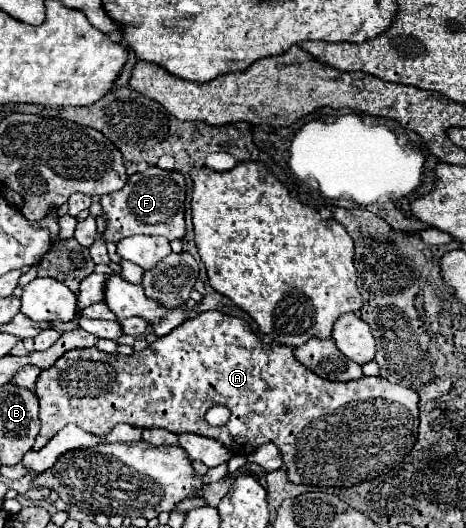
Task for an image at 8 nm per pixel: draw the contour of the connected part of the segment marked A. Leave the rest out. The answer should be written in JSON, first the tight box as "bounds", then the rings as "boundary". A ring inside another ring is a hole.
{"bounds":[33,311,419,487],"boundary":[[[205,311],[193,319],[187,319],[169,335],[159,337],[143,353],[129,357],[117,353],[103,353],[97,347],[71,349],[55,361],[55,365],[41,371],[35,393],[39,397],[41,431],[35,439],[33,451],[43,445],[67,423],[81,427],[83,431],[105,437],[115,425],[129,423],[133,427],[161,427],[173,433],[197,433],[221,441],[233,455],[247,457],[259,445],[275,443],[287,465],[291,483],[317,485],[317,487],[345,487],[345,407],[349,403],[389,403],[393,415],[419,407],[419,395],[413,389],[393,385],[383,377],[361,377],[357,381],[327,381],[309,371],[293,355],[291,347],[279,343],[265,343],[251,327],[239,319],[219,311]],[[213,405],[225,405],[231,417],[221,427],[211,427],[205,421],[205,413]]]}

